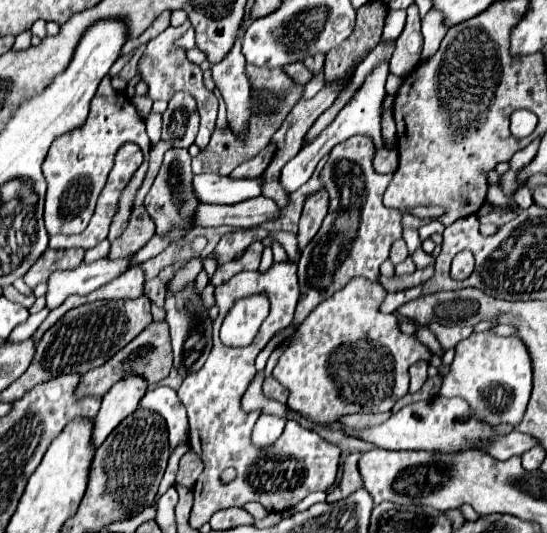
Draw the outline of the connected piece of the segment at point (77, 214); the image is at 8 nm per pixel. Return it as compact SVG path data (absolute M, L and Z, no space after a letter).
M107 75L97 87L97 93L91 101L91 111L89 111L85 125L61 135L59 139L55 139L45 161L43 161L43 175L47 179L45 227L47 227L49 235L81 233L87 227L87 223L95 211L95 201L97 201L97 197L99 197L99 193L107 181L111 167L113 167L115 151L127 141L133 141L141 147L143 163L135 171L135 175L131 177L131 181L125 185L125 189L121 193L117 213L111 221L109 239L115 239L125 229L135 191L141 185L145 171L147 171L147 159L149 159L149 147L151 145L149 145L147 131L145 131L145 121L135 113L127 95L123 95L123 97L119 95L119 103L117 103L117 91L111 87L111 77Z

